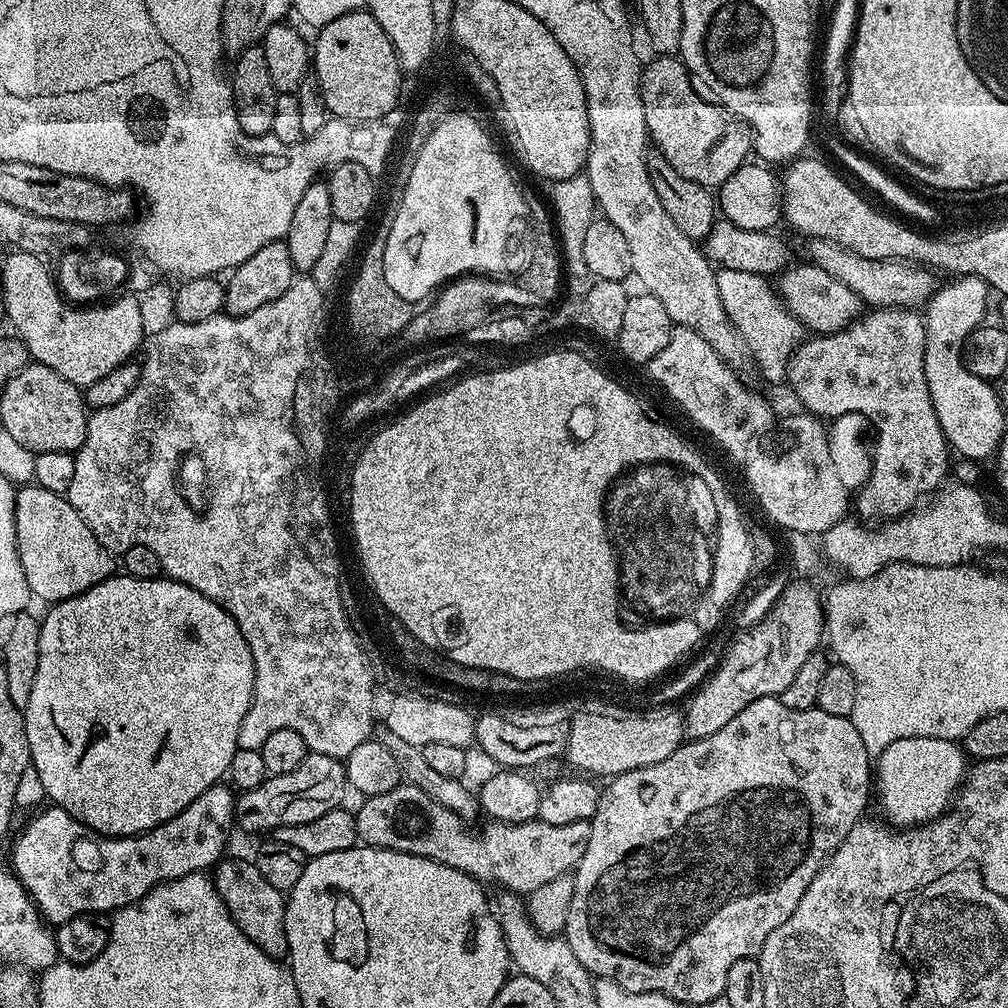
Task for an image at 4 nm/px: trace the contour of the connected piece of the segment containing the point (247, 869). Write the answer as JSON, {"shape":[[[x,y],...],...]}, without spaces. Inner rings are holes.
{"shape":[[[224,858],[215,865],[214,883],[218,894],[222,898],[222,902],[228,911],[228,917],[238,926],[238,930],[242,930],[242,934],[246,934],[246,938],[250,938],[250,942],[254,942],[254,946],[261,948],[267,956],[284,958],[288,955],[288,943],[286,942],[286,896],[274,886],[270,886],[270,882],[266,882],[266,878],[262,878],[262,874],[258,870],[258,866],[251,859],[248,860],[228,860]]]}

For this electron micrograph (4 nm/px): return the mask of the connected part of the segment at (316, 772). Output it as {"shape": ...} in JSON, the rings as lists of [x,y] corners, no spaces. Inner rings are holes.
{"shape":[[[309,752],[302,766],[290,770],[290,774],[269,776],[262,782],[262,786],[254,786],[254,790],[239,793],[236,798],[235,827],[244,832],[273,833],[282,826],[298,826],[302,822],[314,822],[321,809],[308,808],[311,804],[328,806],[340,796],[340,791],[345,791],[346,777],[344,765],[341,761],[326,754]]]}

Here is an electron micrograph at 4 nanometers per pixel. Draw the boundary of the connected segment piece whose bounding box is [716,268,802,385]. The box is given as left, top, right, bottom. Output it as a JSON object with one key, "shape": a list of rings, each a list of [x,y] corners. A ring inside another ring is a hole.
{"shape":[[[720,268],[716,274],[718,282],[718,298],[722,298],[722,306],[736,327],[736,332],[746,342],[748,355],[752,363],[772,384],[784,384],[788,374],[788,363],[795,354],[796,347],[802,342],[802,325],[796,319],[775,287],[772,288],[767,279],[758,274],[746,274],[746,270],[730,270]]]}

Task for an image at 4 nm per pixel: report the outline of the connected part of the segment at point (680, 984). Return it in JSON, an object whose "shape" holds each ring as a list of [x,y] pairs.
{"shape":[[[767,696],[750,702],[750,706],[746,706],[746,710],[742,710],[742,714],[734,714],[734,718],[730,718],[730,722],[726,722],[726,726],[722,726],[722,730],[710,734],[710,738],[688,740],[681,744],[678,750],[674,750],[674,754],[670,754],[670,758],[662,758],[662,762],[654,762],[654,766],[642,766],[638,770],[630,770],[622,773],[621,776],[611,777],[603,785],[598,810],[592,815],[590,821],[590,842],[586,842],[586,854],[582,854],[579,864],[574,869],[572,881],[574,898],[570,902],[570,914],[566,918],[566,926],[563,931],[570,950],[574,950],[574,958],[578,958],[578,962],[582,962],[582,966],[587,972],[591,972],[593,977],[612,980],[618,986],[626,989],[627,992],[660,992],[663,996],[674,998],[686,1006],[692,1006],[692,1004],[707,1006],[711,1000],[721,999],[726,986],[726,974],[730,974],[730,966],[734,966],[734,962],[739,960],[759,957],[766,938],[770,938],[772,931],[778,926],[782,926],[782,922],[786,922],[786,918],[790,918],[790,914],[794,914],[794,906],[798,906],[798,902],[802,902],[802,894],[806,894],[810,882],[814,882],[814,878],[824,861],[836,851],[837,846],[846,838],[846,834],[850,834],[852,827],[860,823],[862,819],[860,811],[868,804],[868,792],[870,796],[870,785],[873,780],[874,768],[870,763],[870,757],[866,754],[866,746],[862,746],[862,734],[858,734],[851,718],[838,714],[826,714],[826,710],[818,707],[810,710],[790,710],[790,706],[782,706],[779,696]]]}

